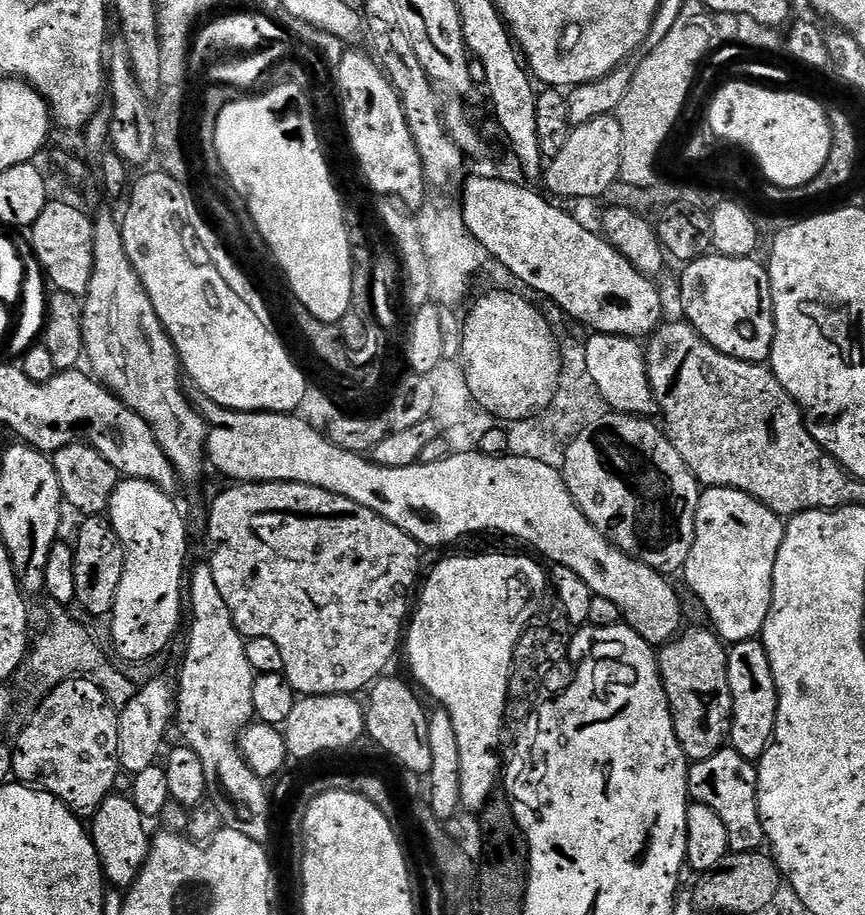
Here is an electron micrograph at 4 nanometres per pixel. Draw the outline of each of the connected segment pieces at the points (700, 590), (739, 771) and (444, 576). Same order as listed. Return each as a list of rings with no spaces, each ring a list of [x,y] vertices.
[[[708,486],[703,489],[696,515],[696,537],[690,558],[682,569],[686,583],[712,615],[715,631],[725,642],[739,642],[759,637],[772,609],[772,588],[776,585],[776,559],[784,541],[786,524],[781,513],[757,500],[742,488]]]
[[[724,746],[712,756],[697,759],[688,770],[688,791],[693,801],[710,805],[726,822],[732,852],[754,852],[765,843],[764,819],[760,816],[758,768],[741,752]]]
[[[488,552],[485,556],[448,556],[438,561],[428,581],[427,576],[423,581],[418,596],[420,609],[417,612],[415,609],[406,632],[406,652],[408,648],[413,674],[452,715],[461,756],[460,802],[472,812],[479,813],[491,801],[488,799],[500,776],[502,750],[496,740],[500,740],[500,712],[504,712],[508,660],[512,660],[512,644],[516,644],[516,632],[520,632],[520,624],[524,624],[524,615],[528,612],[526,582],[534,579],[532,572],[541,571],[541,565],[536,560],[528,556],[511,556],[508,552]]]

